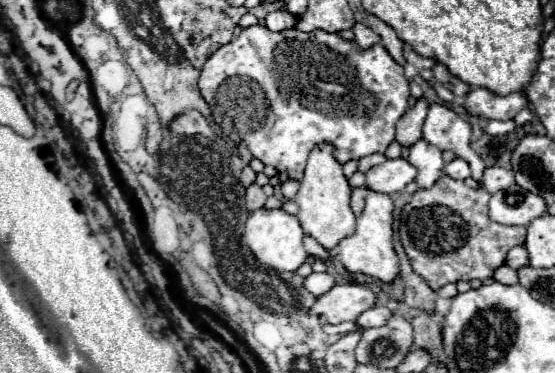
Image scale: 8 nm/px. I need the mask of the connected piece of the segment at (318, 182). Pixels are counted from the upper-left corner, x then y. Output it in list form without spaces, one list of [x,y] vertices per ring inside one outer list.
[[[328,143],[314,147],[308,157],[304,179],[300,181],[300,189],[296,195],[296,203],[300,207],[298,217],[304,233],[316,239],[326,249],[332,249],[344,237],[350,237],[356,229],[356,217],[352,215],[350,209],[350,193],[352,191],[348,187],[348,179],[342,173],[342,165],[336,163],[332,147],[328,147]]]

